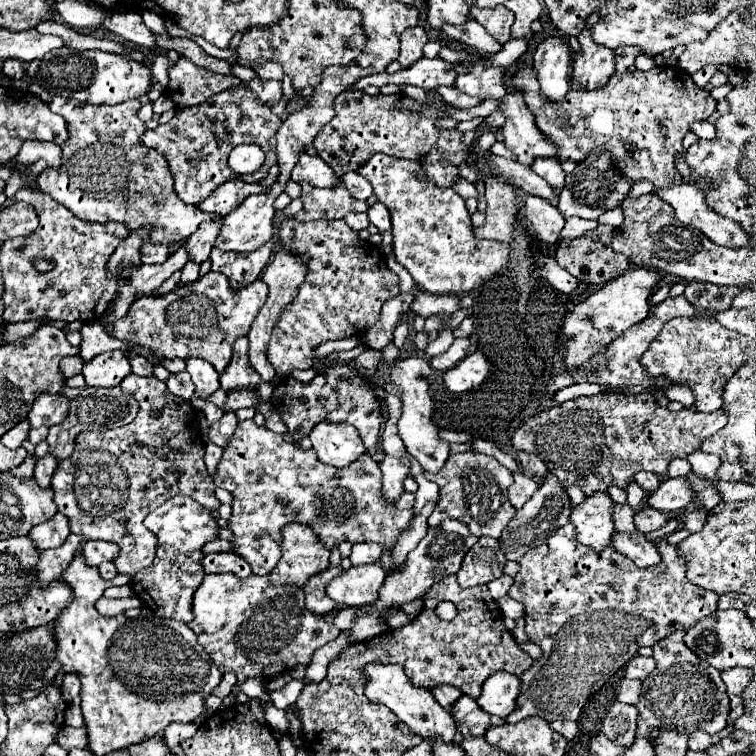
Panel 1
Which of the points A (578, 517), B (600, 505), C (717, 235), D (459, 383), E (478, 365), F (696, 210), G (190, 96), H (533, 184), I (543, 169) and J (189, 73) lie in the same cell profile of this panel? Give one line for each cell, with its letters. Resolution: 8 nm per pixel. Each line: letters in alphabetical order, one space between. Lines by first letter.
A B
C F
D E
G J
H
I

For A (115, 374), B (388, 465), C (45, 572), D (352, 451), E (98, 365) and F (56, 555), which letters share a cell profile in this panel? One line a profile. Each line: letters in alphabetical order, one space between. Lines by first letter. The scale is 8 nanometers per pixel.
A E
B
C F
D

